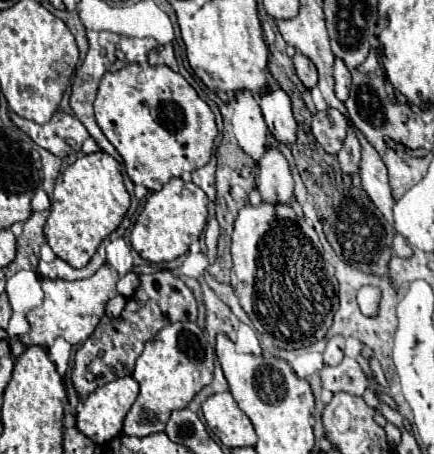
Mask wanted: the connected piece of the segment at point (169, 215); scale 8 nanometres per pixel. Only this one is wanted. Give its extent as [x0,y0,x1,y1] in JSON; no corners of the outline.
[130,179,206,263]

